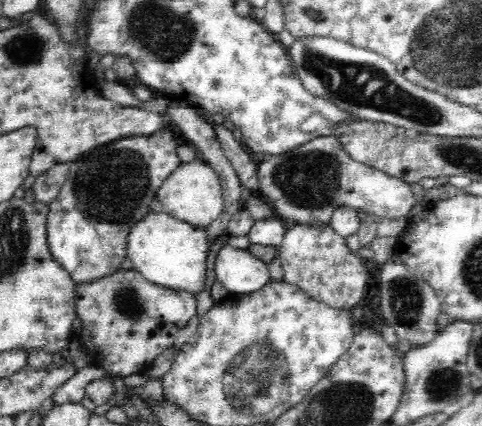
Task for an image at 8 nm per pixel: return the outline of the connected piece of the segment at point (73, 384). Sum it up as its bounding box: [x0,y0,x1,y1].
[52,363,106,405]

